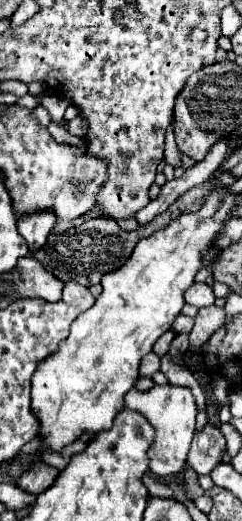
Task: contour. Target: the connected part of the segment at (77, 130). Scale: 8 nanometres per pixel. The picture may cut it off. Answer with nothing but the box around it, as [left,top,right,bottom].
[68,115,88,138]

